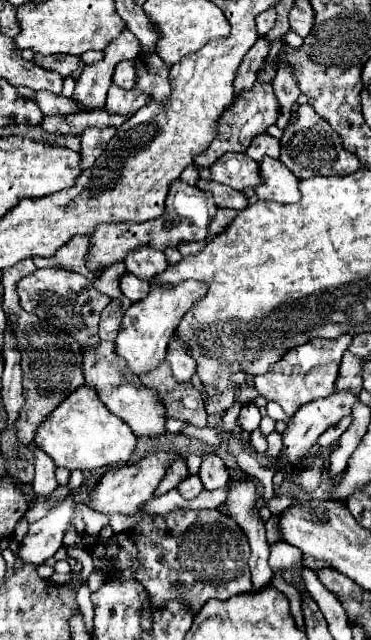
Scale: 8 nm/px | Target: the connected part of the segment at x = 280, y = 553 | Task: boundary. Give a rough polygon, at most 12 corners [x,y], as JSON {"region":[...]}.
{"region":[[277,542],[271,546],[269,564],[273,570],[299,566],[299,548]]}

